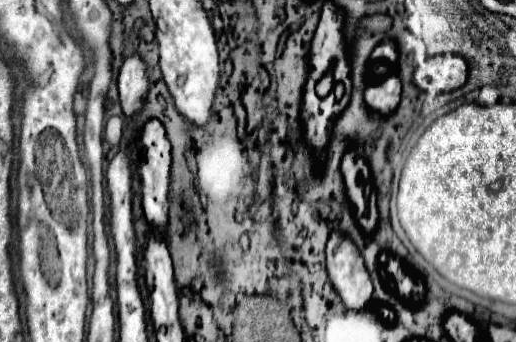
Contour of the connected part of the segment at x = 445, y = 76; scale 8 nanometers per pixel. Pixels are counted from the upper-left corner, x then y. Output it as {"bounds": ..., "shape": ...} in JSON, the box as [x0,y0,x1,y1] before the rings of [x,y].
{"bounds":[413,55,467,93],"shape":[[[437,55],[429,57],[421,63],[415,73],[413,81],[421,91],[427,93],[449,93],[459,89],[467,81],[467,63],[459,55]]]}

